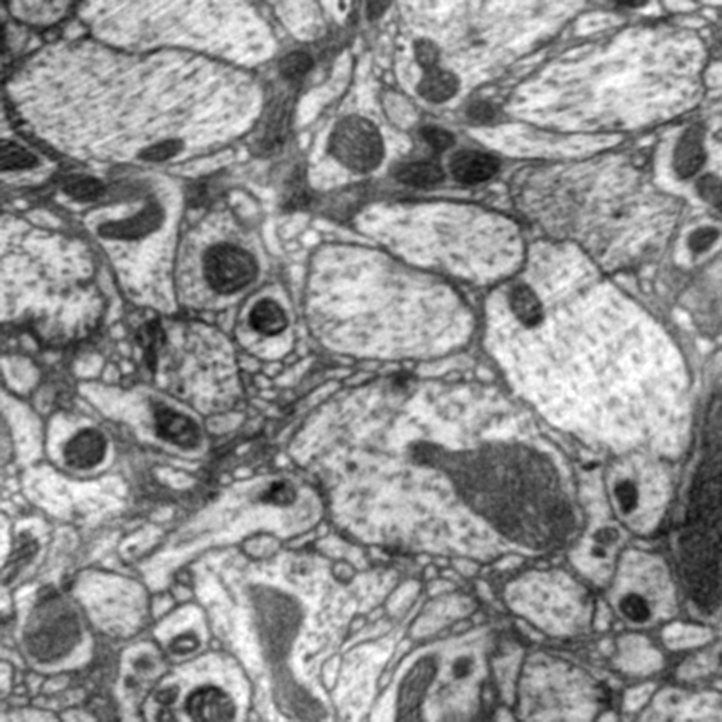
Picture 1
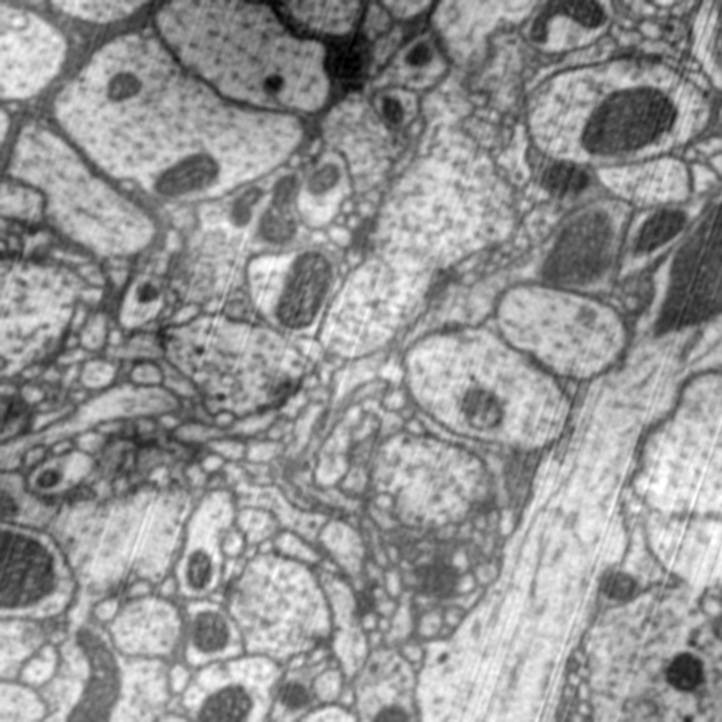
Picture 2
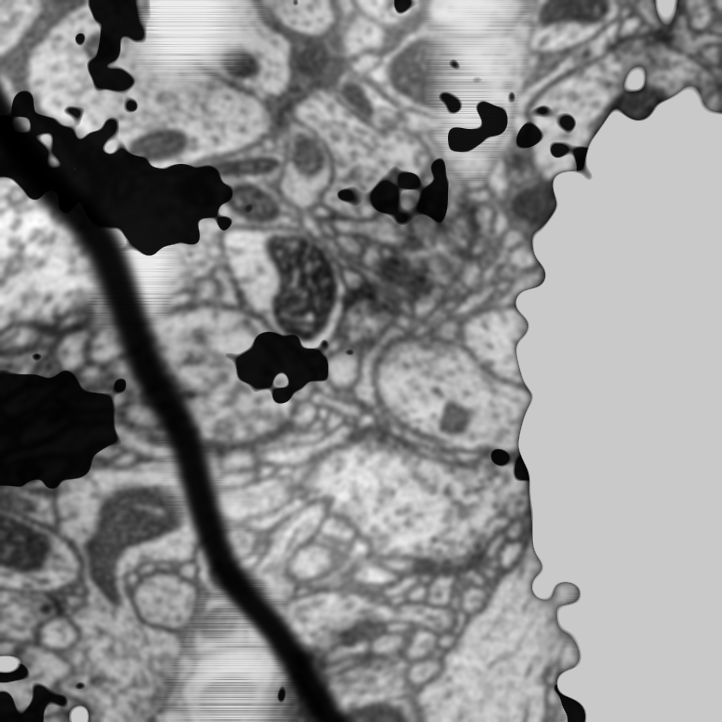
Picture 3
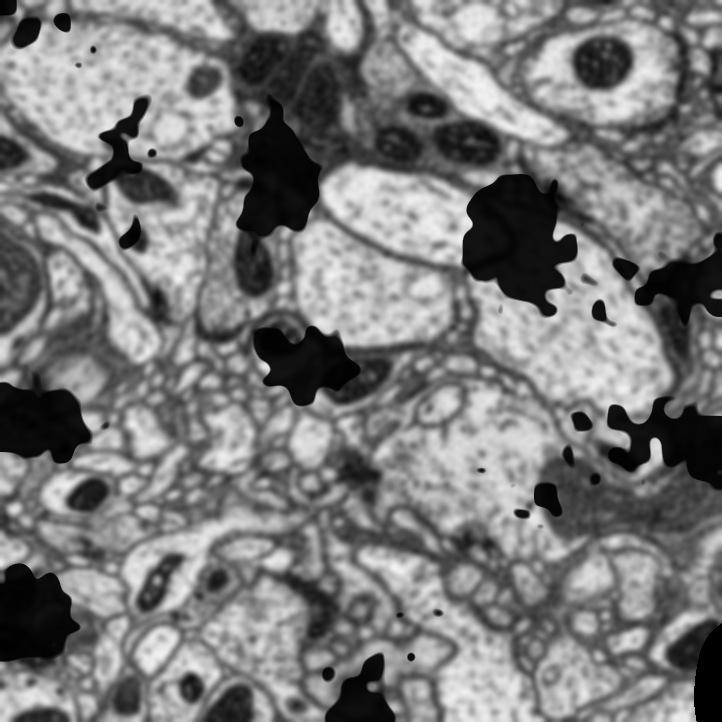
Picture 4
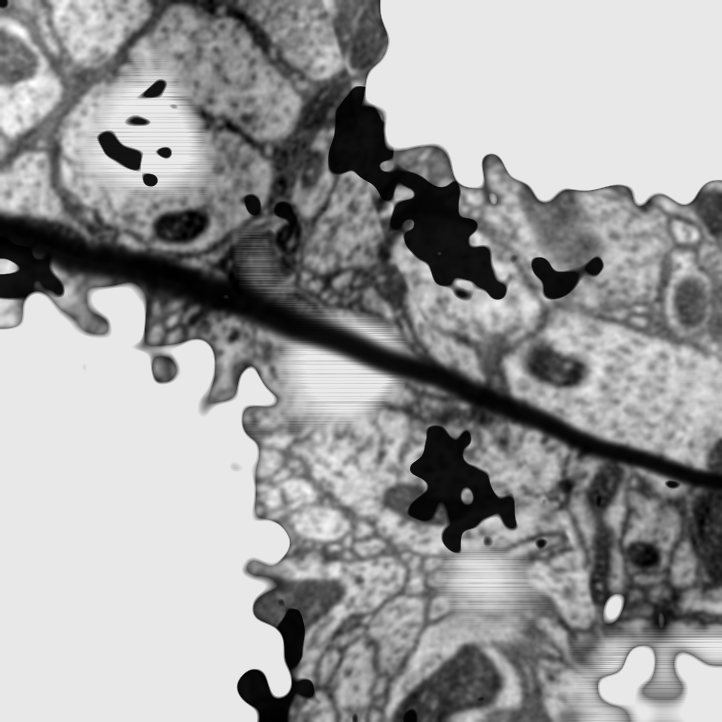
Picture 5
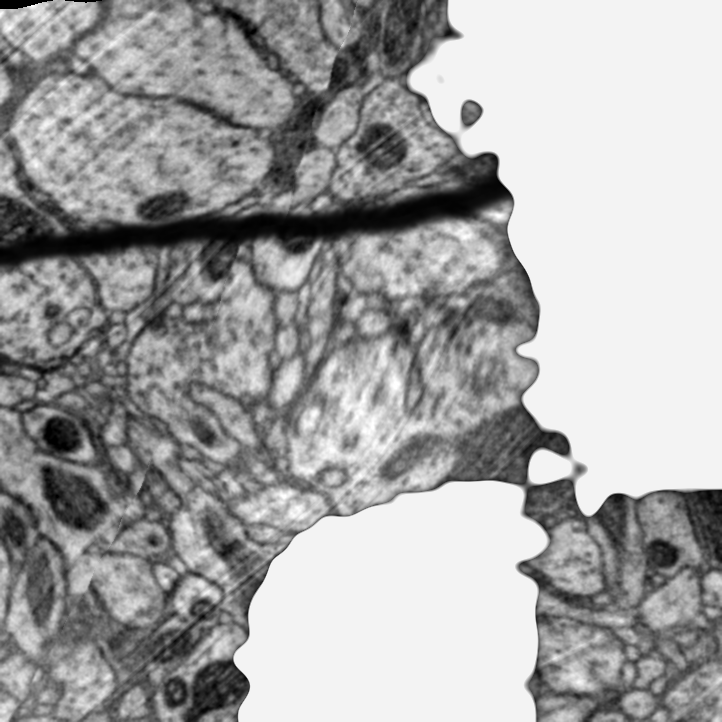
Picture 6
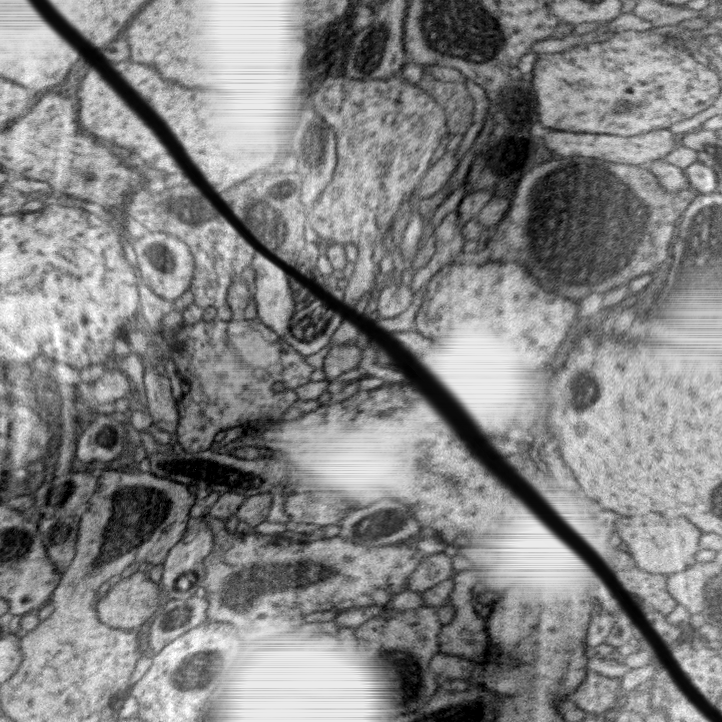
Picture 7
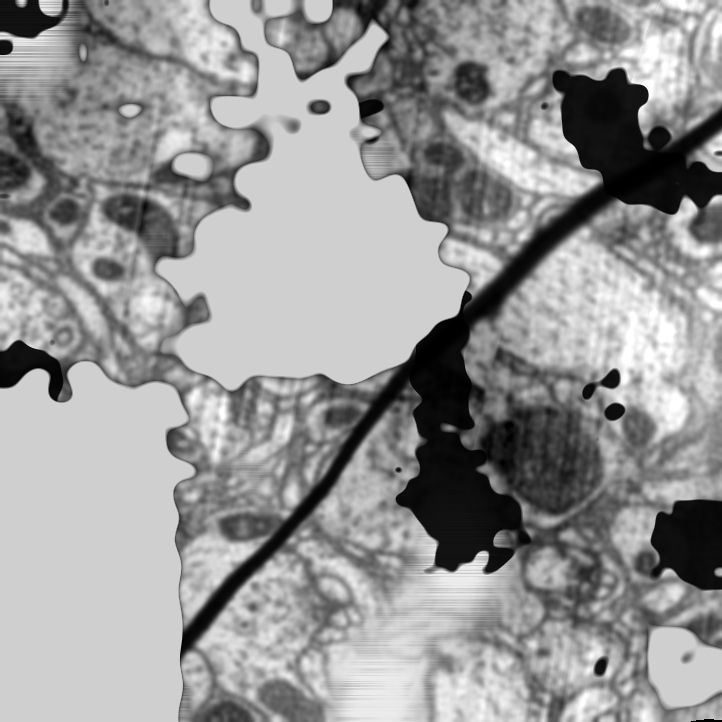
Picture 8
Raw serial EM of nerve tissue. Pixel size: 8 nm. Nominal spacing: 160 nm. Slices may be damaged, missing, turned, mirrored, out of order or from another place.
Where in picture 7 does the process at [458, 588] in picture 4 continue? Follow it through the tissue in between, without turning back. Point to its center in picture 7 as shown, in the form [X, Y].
[390, 675]

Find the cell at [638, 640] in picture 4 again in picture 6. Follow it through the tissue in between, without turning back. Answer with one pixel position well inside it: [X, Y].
[720, 590]

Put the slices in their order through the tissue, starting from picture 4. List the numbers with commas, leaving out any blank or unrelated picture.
4, 8, 1, 6, 5, 7, 3, 2

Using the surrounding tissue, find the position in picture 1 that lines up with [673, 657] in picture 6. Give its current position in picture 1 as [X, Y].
[639, 707]

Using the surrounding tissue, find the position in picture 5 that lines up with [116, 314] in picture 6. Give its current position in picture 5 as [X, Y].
[165, 308]

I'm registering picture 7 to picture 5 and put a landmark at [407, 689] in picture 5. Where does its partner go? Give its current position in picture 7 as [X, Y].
[414, 707]

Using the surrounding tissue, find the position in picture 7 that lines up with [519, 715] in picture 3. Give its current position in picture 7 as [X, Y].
[560, 681]

